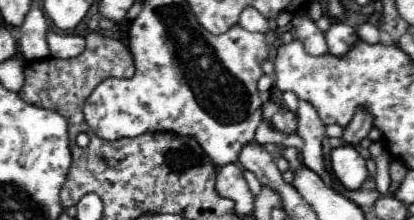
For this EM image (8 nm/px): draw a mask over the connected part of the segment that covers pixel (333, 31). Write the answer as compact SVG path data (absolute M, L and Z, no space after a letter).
M335 21L331 23L331 27L325 31L325 41L329 45L329 53L331 55L343 55L347 53L347 49L351 49L351 45L357 41L357 33L353 27L349 27L343 21Z

